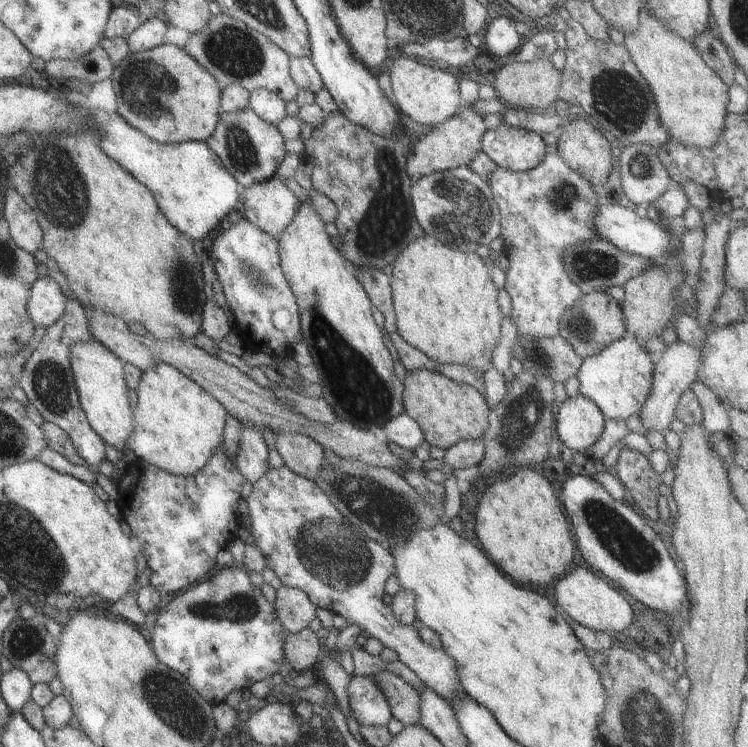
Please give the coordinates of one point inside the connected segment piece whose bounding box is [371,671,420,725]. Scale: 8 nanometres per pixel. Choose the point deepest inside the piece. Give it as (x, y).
(402, 698)

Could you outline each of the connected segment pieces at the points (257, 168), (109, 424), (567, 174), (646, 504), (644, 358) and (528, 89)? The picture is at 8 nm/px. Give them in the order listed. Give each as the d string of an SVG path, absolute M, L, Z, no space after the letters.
M231 85L221 92L219 105L220 118L215 132L206 144L218 156L224 169L236 180L239 187L269 180L283 162L285 136L275 125L259 118L247 108L249 94L242 86Z
M96 338L78 344L71 351L71 368L79 402L92 431L108 446L124 452L134 429L133 408L128 400L129 388L125 382L125 363L109 352Z
M556 154L546 155L538 166L528 171L510 171L496 164L496 168L488 174L487 184L499 210L500 235L504 239L510 263L508 272L505 272L505 290L512 299L512 315L509 318L516 326L517 337L546 339L557 336L562 314L583 296L582 290L565 272L564 254L569 247L600 239L595 228L595 217L598 208L607 203L599 200L599 195L586 178L569 168Z
M624 449L611 472L623 486L628 488L644 514L654 521L657 520L661 478L652 471L645 456L642 453Z
M625 336L604 348L601 352L598 352L595 356L590 356L583 360L577 375L579 394L592 400L592 403L596 404L596 407L607 420L615 419L620 421L637 416L651 392L655 364L656 360L646 350L644 344L633 336Z
M536 58L526 63L514 61L513 64L502 67L495 75L492 87L498 98L507 106L546 109L559 99L561 71L554 68L550 59Z

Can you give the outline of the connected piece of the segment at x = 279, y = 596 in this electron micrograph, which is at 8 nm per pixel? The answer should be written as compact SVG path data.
M282 585L276 592L275 614L286 633L298 633L309 627L316 618L316 609L298 588Z

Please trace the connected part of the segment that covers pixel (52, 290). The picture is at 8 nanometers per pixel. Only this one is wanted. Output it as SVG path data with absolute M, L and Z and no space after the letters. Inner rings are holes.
M50 277L34 282L25 308L35 328L48 329L60 319L65 310L65 293Z

